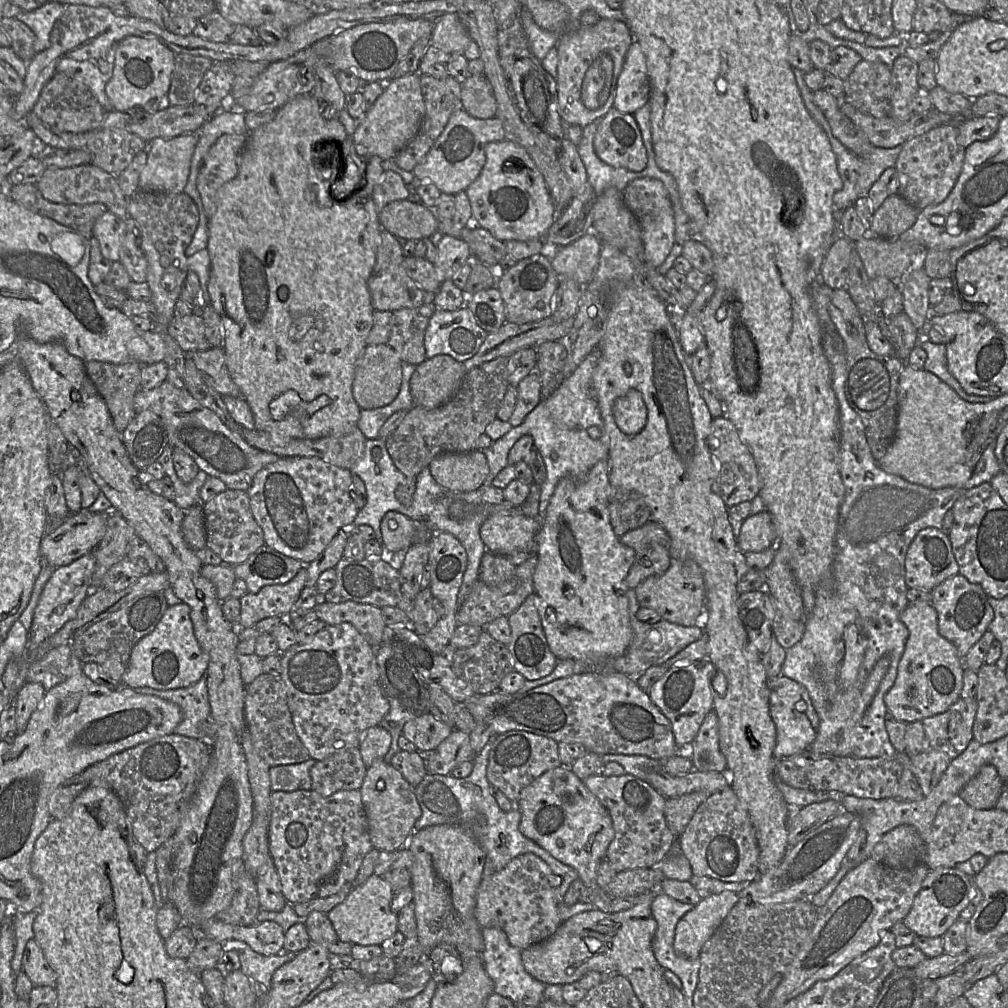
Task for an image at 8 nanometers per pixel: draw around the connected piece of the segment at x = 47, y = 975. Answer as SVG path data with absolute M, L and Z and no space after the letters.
M30 939L22 957L22 971L33 986L50 986L56 988L56 974L47 963L42 950L35 939Z

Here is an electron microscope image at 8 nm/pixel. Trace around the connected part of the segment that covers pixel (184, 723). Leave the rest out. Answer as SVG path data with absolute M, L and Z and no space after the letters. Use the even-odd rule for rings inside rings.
M203 675L194 684L177 689L157 690L149 687L132 688L135 692L143 695L152 695L177 704L182 711L182 719L175 727L173 734L182 735L206 741L207 721L211 719L211 709L208 699L206 675Z

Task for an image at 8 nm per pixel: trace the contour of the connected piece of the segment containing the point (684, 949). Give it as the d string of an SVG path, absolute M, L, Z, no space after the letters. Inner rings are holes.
M723 891L702 898L677 923L674 937L675 953L686 959L700 957L703 945L715 933L739 899L738 893Z

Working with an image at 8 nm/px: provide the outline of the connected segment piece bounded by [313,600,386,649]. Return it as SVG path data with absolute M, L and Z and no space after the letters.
M320 600L313 610L318 619L327 625L350 623L373 648L377 649L381 645L386 626L381 608L354 601L330 603Z

